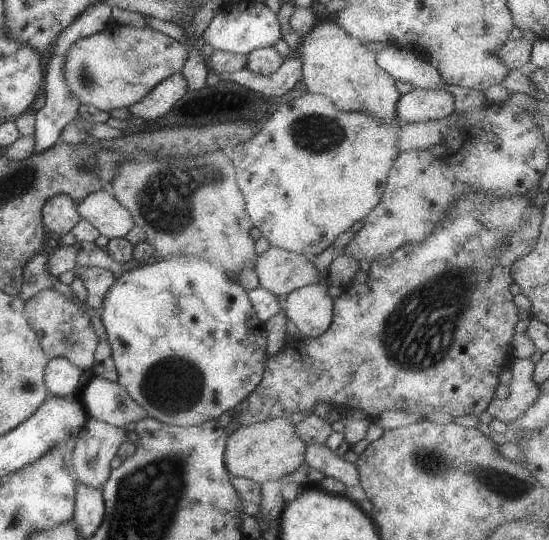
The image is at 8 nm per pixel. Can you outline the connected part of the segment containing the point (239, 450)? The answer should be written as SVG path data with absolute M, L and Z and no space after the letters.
M282 418L239 426L225 441L224 465L228 473L258 484L289 475L304 462L304 443L295 436L291 423Z

